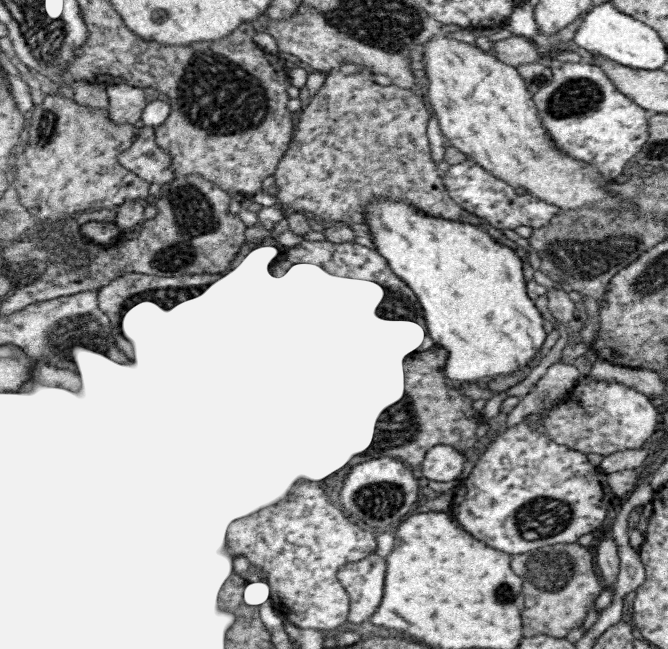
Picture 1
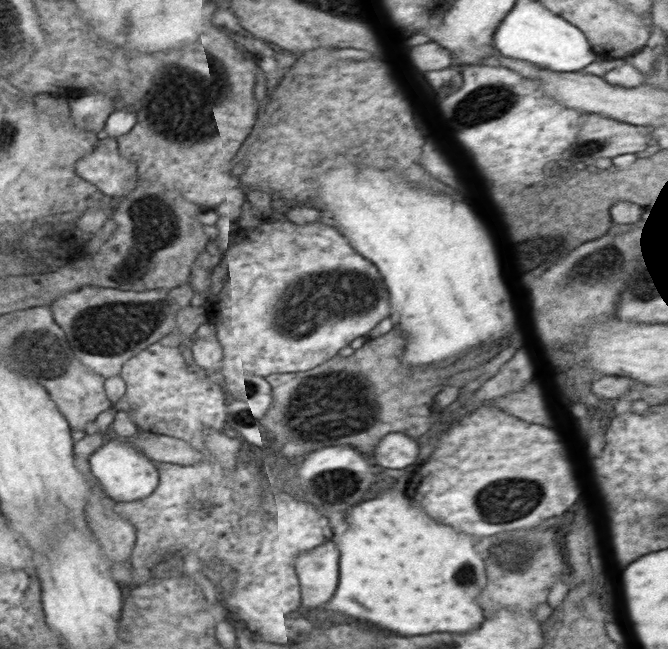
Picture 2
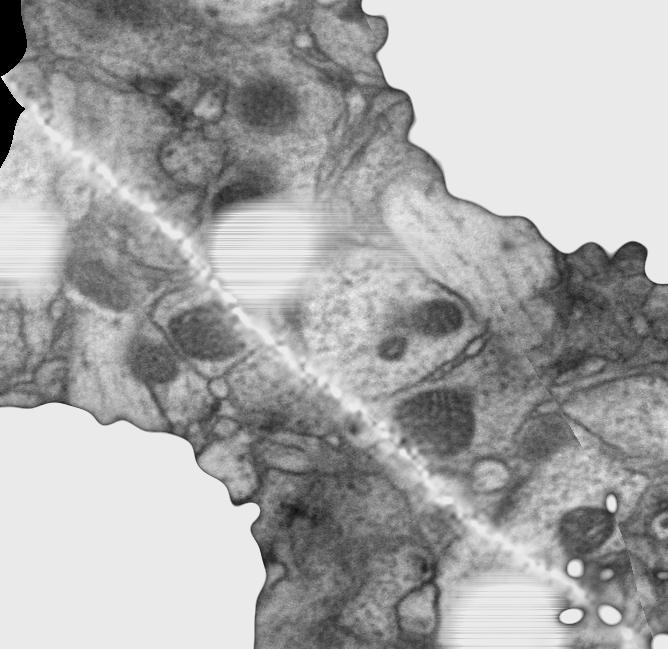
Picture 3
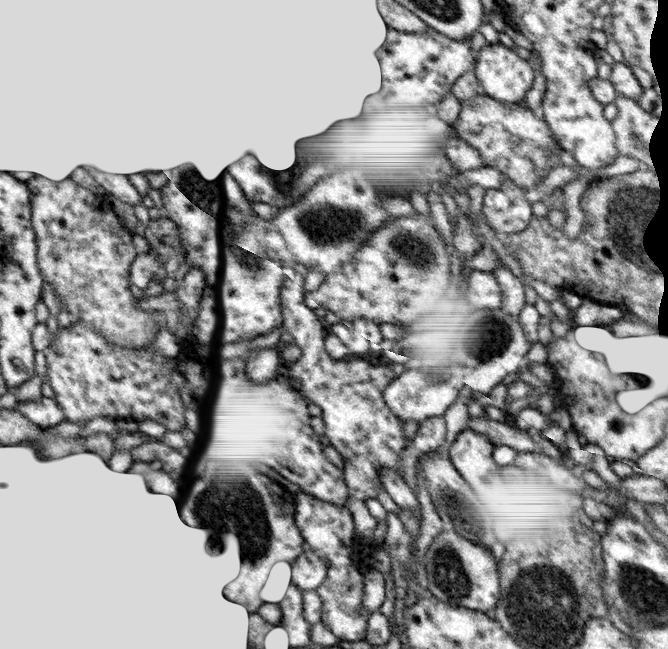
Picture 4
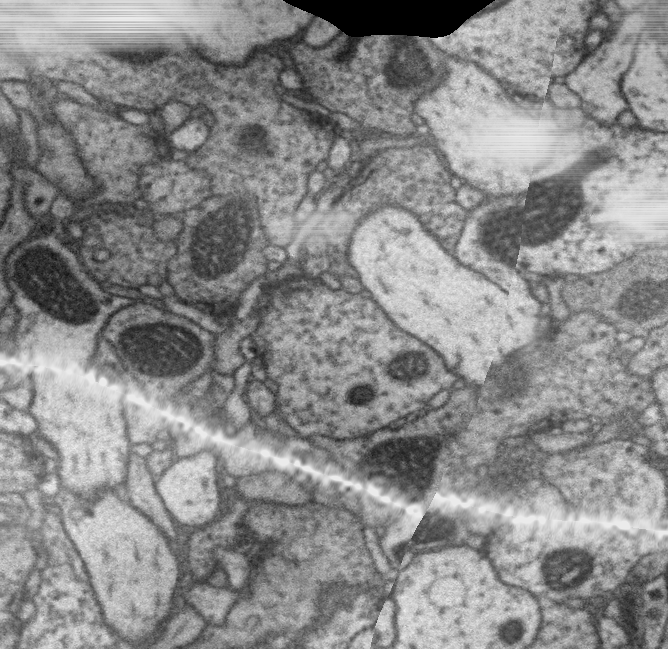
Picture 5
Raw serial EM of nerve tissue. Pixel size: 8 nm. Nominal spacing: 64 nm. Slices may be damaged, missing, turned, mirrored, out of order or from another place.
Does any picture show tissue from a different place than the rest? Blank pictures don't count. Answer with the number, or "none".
4

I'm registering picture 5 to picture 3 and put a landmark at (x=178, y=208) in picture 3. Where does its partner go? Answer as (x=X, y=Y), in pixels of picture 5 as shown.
(x=156, y=236)

